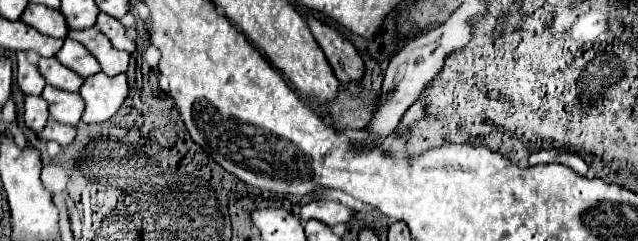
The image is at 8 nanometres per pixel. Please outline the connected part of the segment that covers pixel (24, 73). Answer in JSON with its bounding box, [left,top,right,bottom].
[16,53,46,95]

